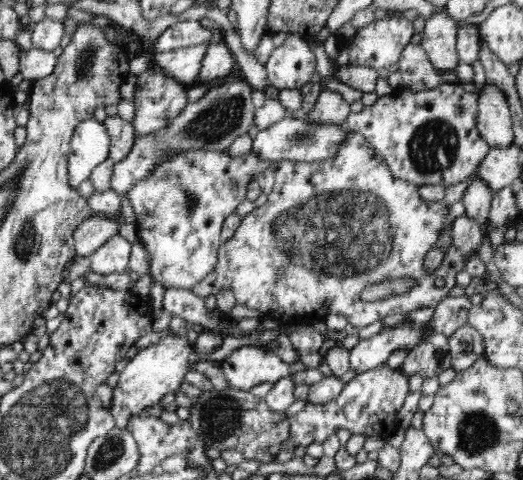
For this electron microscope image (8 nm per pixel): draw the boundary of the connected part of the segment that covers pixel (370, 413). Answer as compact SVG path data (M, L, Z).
M387 364L379 365L358 373L343 386L343 391L329 403L315 404L307 401L297 414L288 417L290 437L296 447L307 447L311 443L322 444L337 429L349 429L352 434L366 437L380 435L387 439L399 426L397 413L409 395L409 377L399 369L391 369Z

